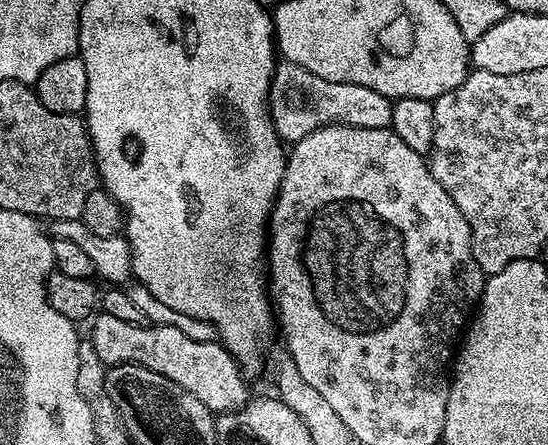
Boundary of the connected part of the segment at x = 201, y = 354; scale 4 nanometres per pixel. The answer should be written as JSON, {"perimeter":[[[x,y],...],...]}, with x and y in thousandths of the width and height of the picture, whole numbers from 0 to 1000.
{"perimeter":[[[186,697],[166,712],[166,728],[164,762],[172,796],[179,796],[192,822],[250,818],[266,831],[281,831],[281,840],[296,840],[296,849],[325,858],[332,876],[354,885],[354,894],[361,894],[361,903],[374,908],[389,930],[440,917],[456,897],[453,863],[438,838],[440,820],[392,762],[354,769],[354,760],[332,751],[332,742],[318,742],[318,733],[308,728],[272,724],[266,733],[245,733],[245,724],[221,724]]]}

